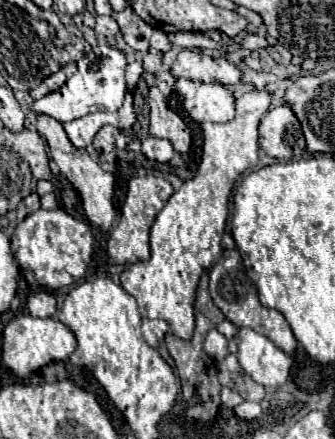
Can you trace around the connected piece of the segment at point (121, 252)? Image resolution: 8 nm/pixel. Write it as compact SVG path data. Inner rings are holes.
M156 176L132 178L128 182L128 194L126 194L126 202L122 206L120 222L108 238L108 256L110 256L112 264L134 264L134 262L150 258L150 246L148 246L150 226L152 226L156 214L164 208L164 204L172 196L172 192L174 192L172 184L168 180L156 178Z

